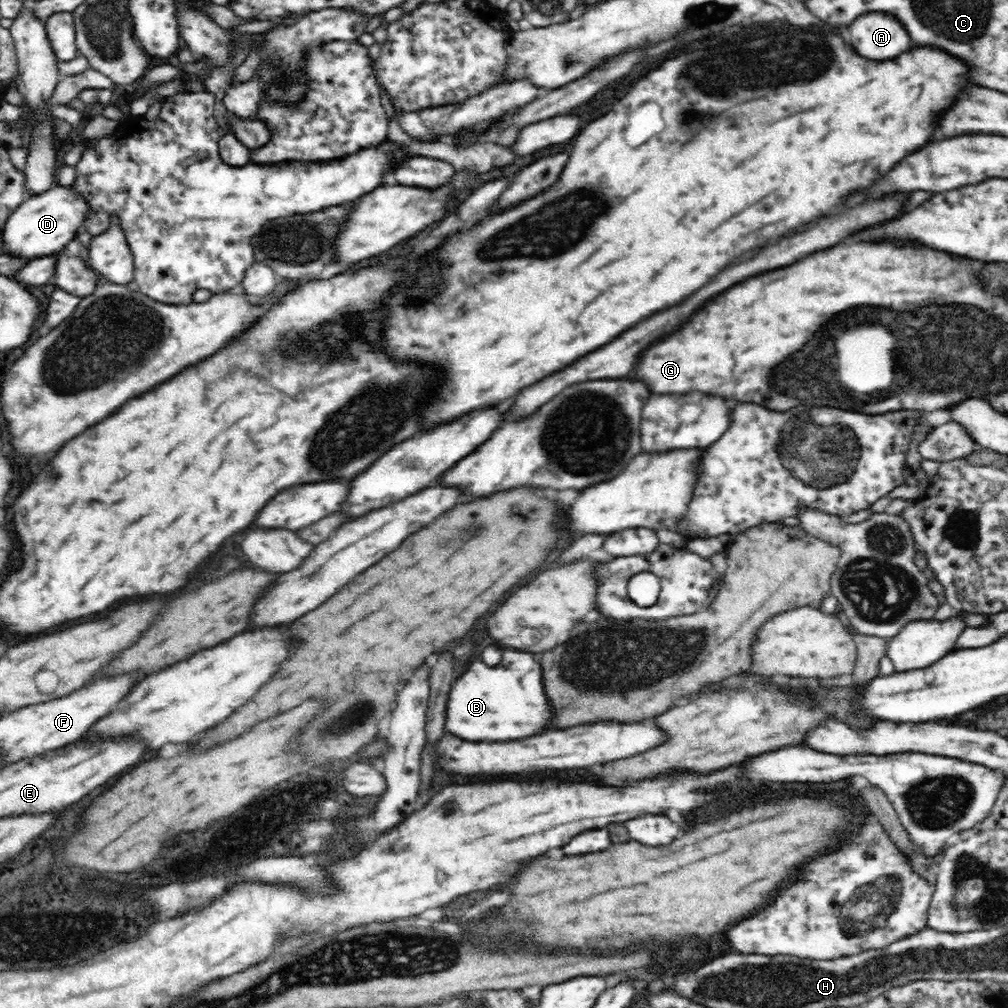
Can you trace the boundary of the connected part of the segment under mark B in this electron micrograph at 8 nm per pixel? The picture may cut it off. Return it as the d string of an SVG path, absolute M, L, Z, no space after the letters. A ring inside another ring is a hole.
M508 650L496 666L472 662L452 684L446 704L446 730L472 742L504 742L534 736L544 732L542 722L551 716L551 707L542 692L542 669L532 653Z

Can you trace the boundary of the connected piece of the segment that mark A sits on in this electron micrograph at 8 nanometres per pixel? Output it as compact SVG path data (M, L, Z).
M862 15L849 26L850 44L862 58L892 60L911 50L910 35L892 15Z

